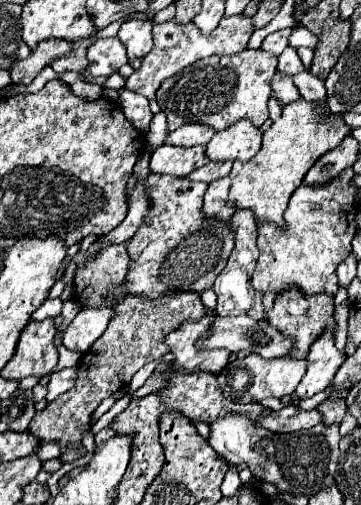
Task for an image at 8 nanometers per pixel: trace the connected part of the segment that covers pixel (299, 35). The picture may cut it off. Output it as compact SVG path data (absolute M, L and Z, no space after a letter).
M297 27L293 33L291 33L291 37L289 37L289 45L291 47L309 47L309 49L313 49L315 45L317 45L317 35L313 35L311 31L307 31L305 27Z

